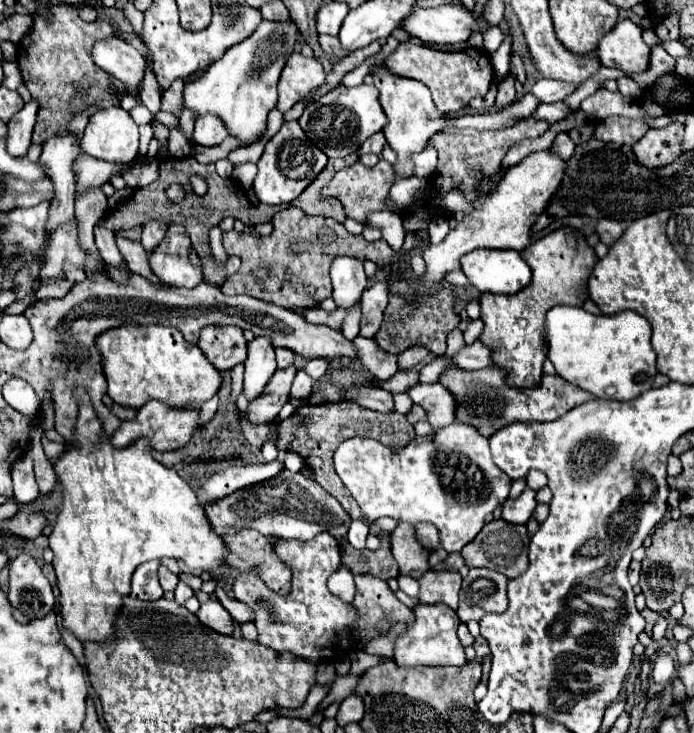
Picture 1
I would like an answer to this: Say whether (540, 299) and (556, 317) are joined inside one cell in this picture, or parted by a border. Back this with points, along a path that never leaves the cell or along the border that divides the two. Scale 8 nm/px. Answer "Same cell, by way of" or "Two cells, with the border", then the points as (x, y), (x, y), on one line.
Two cells, with the border (547, 358), (548, 348), (547, 343), (544, 339), (543, 330), (547, 312), (551, 310), (551, 308), (554, 308), (558, 305), (583, 307)

